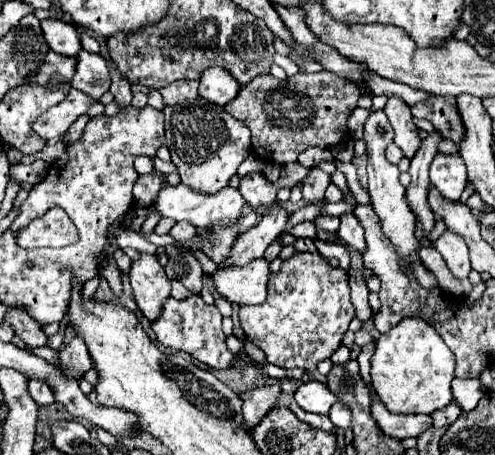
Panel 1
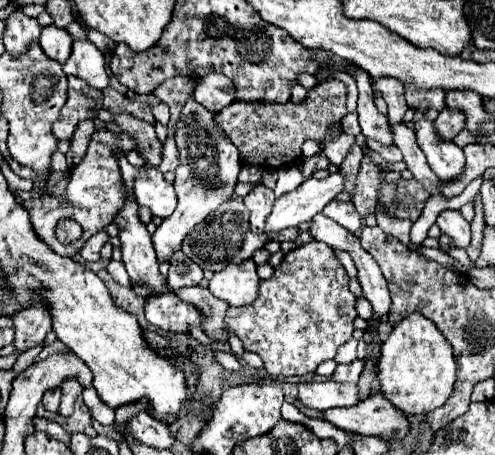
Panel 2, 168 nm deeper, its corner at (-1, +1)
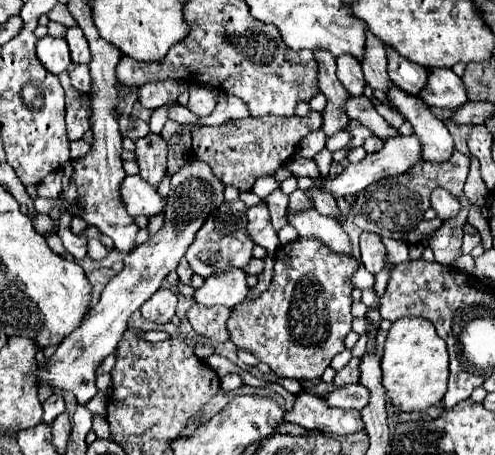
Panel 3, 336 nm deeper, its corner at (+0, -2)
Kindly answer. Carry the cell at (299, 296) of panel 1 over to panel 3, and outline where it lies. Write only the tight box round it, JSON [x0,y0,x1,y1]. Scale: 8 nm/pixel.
[227,239,357,381]

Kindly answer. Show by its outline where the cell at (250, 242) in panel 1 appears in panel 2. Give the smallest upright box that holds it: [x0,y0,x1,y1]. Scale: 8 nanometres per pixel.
[264,174,344,242]

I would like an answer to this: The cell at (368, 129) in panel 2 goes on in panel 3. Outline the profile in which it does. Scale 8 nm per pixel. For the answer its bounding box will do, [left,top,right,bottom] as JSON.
[337,55,365,95]

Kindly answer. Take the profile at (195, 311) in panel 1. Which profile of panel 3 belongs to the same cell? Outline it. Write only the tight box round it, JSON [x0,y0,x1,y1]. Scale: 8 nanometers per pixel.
[141,289,177,323]

